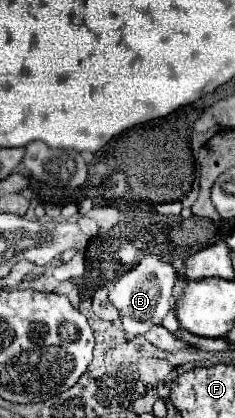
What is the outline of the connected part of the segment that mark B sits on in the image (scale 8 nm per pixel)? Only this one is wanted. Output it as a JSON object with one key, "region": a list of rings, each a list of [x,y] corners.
{"region":[[[146,255],[132,271],[124,273],[116,281],[106,283],[102,288],[108,291],[109,302],[120,311],[120,321],[124,331],[130,337],[142,337],[154,325],[160,325],[166,313],[170,311],[174,283],[176,283],[174,267],[156,255]]]}

